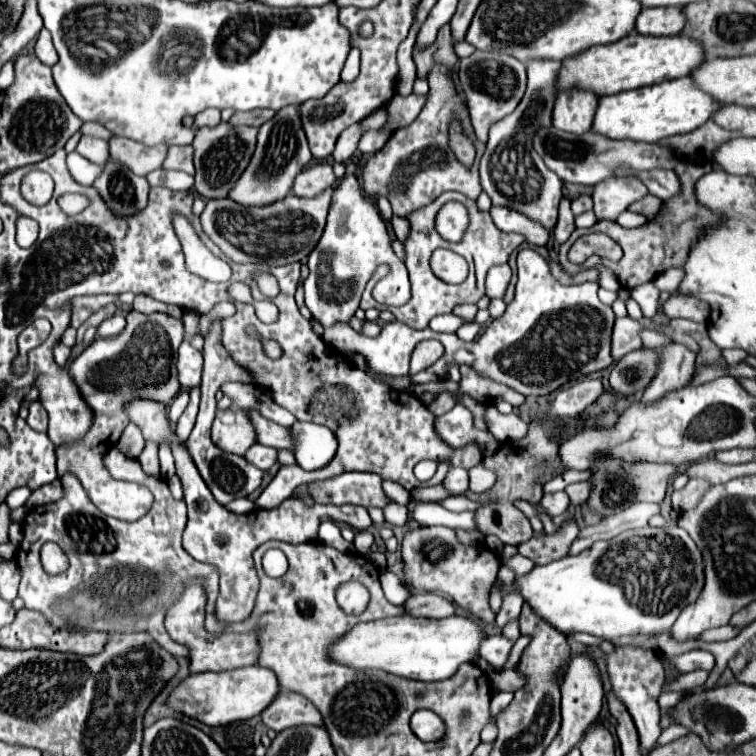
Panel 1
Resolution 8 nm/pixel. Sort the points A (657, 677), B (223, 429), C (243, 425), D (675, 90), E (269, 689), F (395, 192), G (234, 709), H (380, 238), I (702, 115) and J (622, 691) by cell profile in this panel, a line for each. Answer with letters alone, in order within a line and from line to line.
A J
B C
D I
E G
F
H

